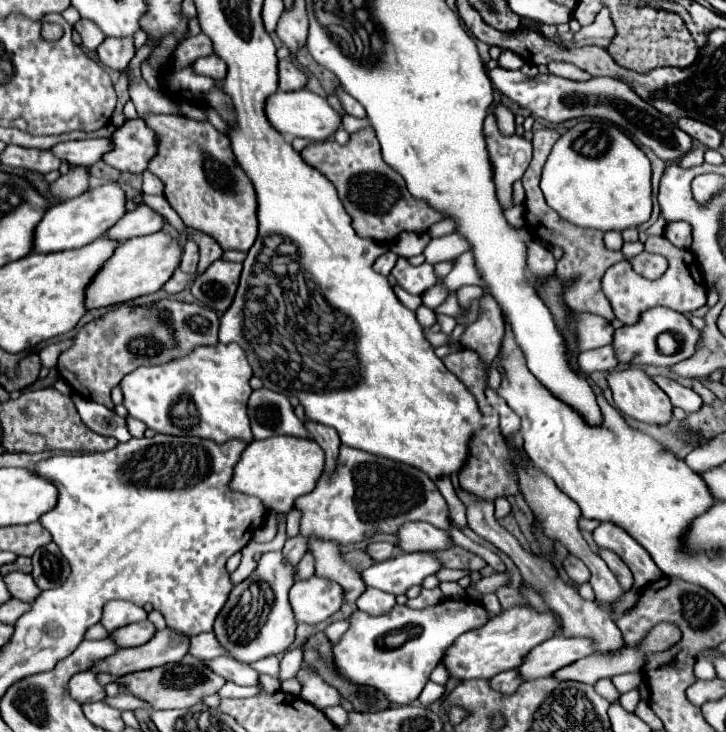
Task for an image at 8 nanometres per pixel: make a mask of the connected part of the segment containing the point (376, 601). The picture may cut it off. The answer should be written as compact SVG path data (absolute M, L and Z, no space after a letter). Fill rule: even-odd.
M368 588L366 592L362 592L362 596L358 596L356 600L356 606L358 610L370 614L370 616L380 616L380 614L386 614L390 612L390 608L396 604L394 596L392 594L386 594L382 590L376 590L376 588Z

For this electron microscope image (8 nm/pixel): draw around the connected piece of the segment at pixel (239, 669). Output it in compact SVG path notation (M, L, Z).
M220 656L220 658L214 658L214 660L208 660L206 662L216 674L220 674L222 678L234 682L234 684L240 684L240 686L258 686L260 684L260 674L246 666L246 664L240 664L238 660L230 658L230 656Z

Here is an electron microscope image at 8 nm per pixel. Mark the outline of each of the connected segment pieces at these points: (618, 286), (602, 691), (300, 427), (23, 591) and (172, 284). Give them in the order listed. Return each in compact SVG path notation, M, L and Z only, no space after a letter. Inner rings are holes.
M648 236L648 240L644 242L644 250L650 254L660 254L668 260L668 270L658 280L646 280L646 278L638 276L628 260L622 260L622 262L610 266L602 278L602 290L612 304L614 316L622 324L636 324L640 314L654 306L666 306L666 308L686 314L686 312L694 312L694 310L702 308L707 303L707 287L690 250L676 248L664 236Z
M609 678L598 680L598 682L594 684L594 690L596 690L600 696L604 696L610 704L614 703L620 697L619 692L613 685L612 680Z
M268 388L252 392L248 400L248 418L254 438L270 438L278 434L310 438L302 420L296 418L288 398Z
M10 572L8 576L4 576L4 582L10 590L10 594L22 602L34 602L40 596L40 588L34 584L30 574L24 572Z
M177 268L174 274L172 274L172 278L164 284L164 292L168 292L168 294L182 292L188 284L194 282L194 278L196 278L196 276L188 276L188 274L184 274L184 272Z

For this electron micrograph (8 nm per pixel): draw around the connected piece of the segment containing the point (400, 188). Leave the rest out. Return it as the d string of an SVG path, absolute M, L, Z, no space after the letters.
M372 128L354 132L350 142L344 146L336 144L334 140L312 142L300 154L310 166L318 168L336 186L346 212L352 216L352 226L362 238L390 242L400 232L426 232L434 222L444 218L422 200L414 200L410 196L402 176L398 176L382 160L380 144Z

